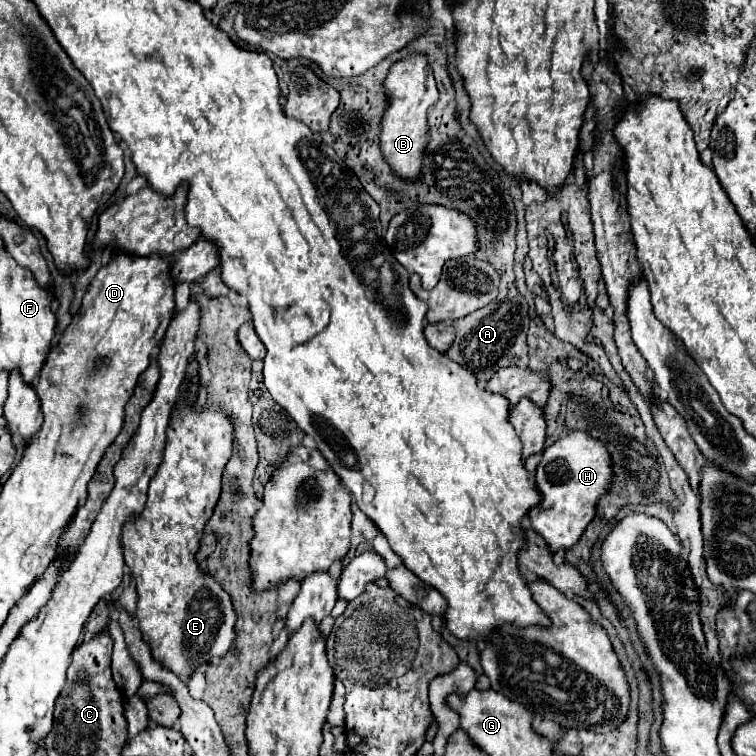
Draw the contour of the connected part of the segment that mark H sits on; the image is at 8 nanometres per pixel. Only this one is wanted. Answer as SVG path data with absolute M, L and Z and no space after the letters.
M570 433L550 445L542 453L542 461L536 469L536 489L542 493L540 505L534 505L528 513L532 529L548 541L552 553L570 549L586 525L594 517L594 507L602 493L608 491L612 479L612 461L604 445L592 439L588 433Z

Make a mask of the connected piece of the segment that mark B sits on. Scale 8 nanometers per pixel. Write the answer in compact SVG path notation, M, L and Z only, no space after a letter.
M410 53L408 57L396 61L384 79L384 93L388 99L388 107L384 111L380 129L382 157L396 177L418 181L424 163L424 149L428 147L430 137L426 111L438 101L438 89L428 57L424 53Z

